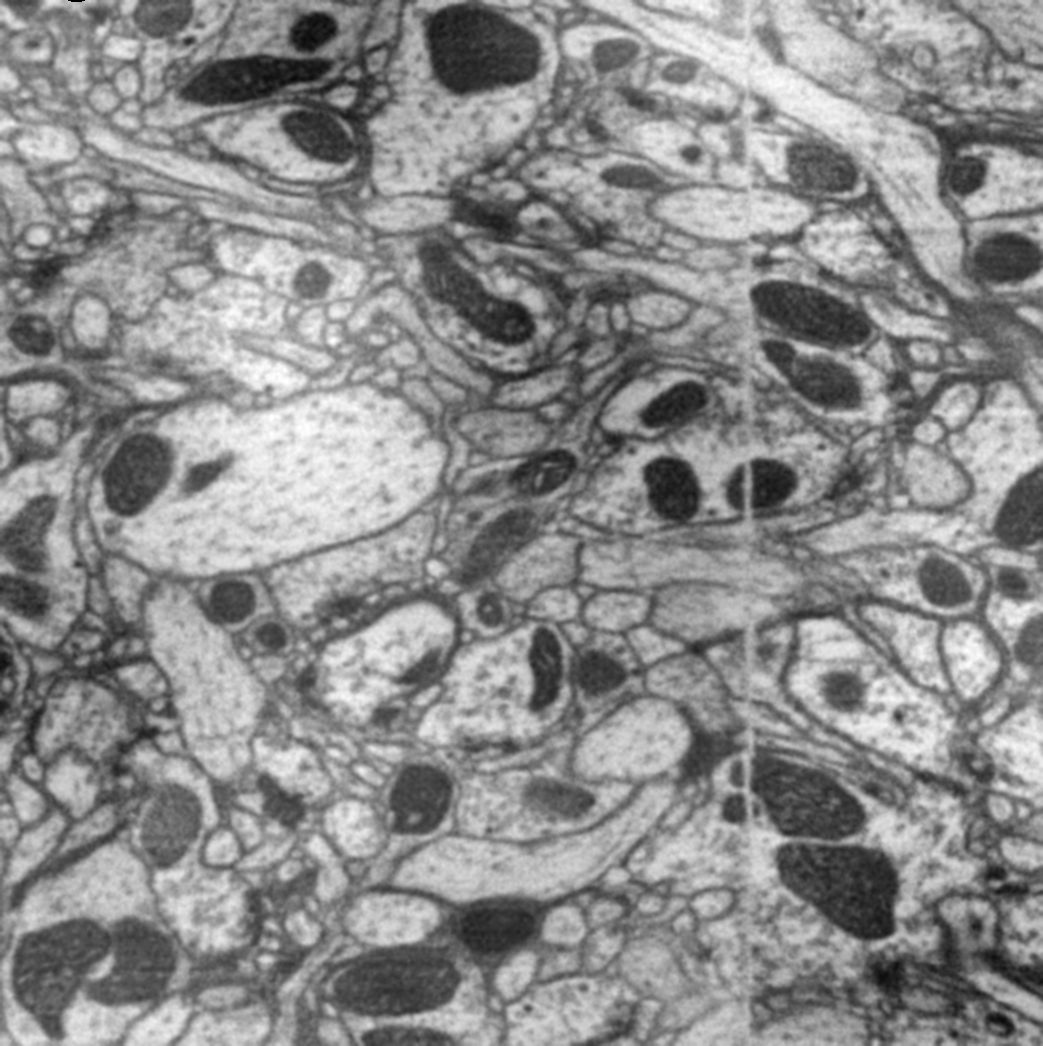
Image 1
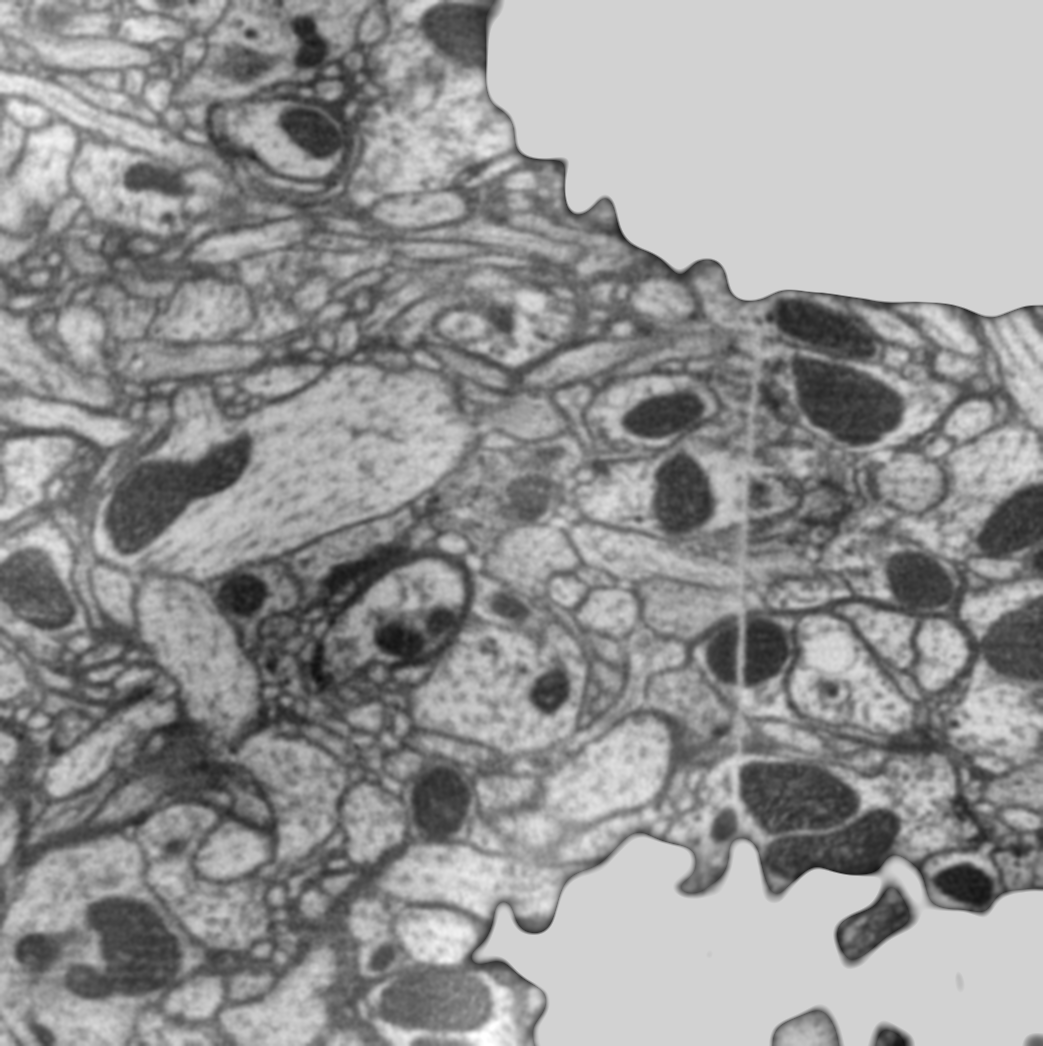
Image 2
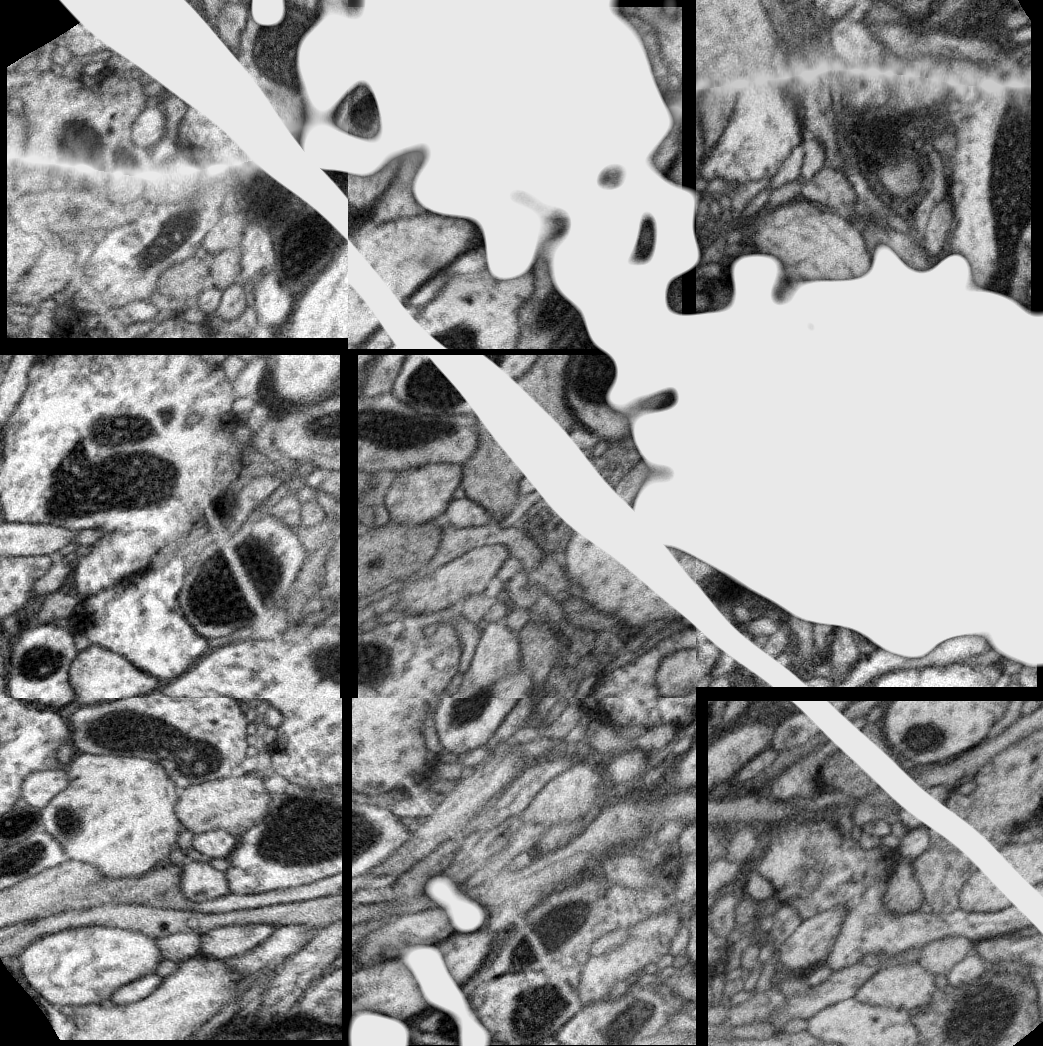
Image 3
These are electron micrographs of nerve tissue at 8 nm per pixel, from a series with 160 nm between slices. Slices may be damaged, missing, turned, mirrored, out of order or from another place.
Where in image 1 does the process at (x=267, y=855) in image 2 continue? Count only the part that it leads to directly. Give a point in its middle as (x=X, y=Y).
(x=222, y=848)

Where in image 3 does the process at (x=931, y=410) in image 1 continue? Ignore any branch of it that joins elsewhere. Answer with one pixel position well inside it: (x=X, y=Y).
(x=202, y=882)

